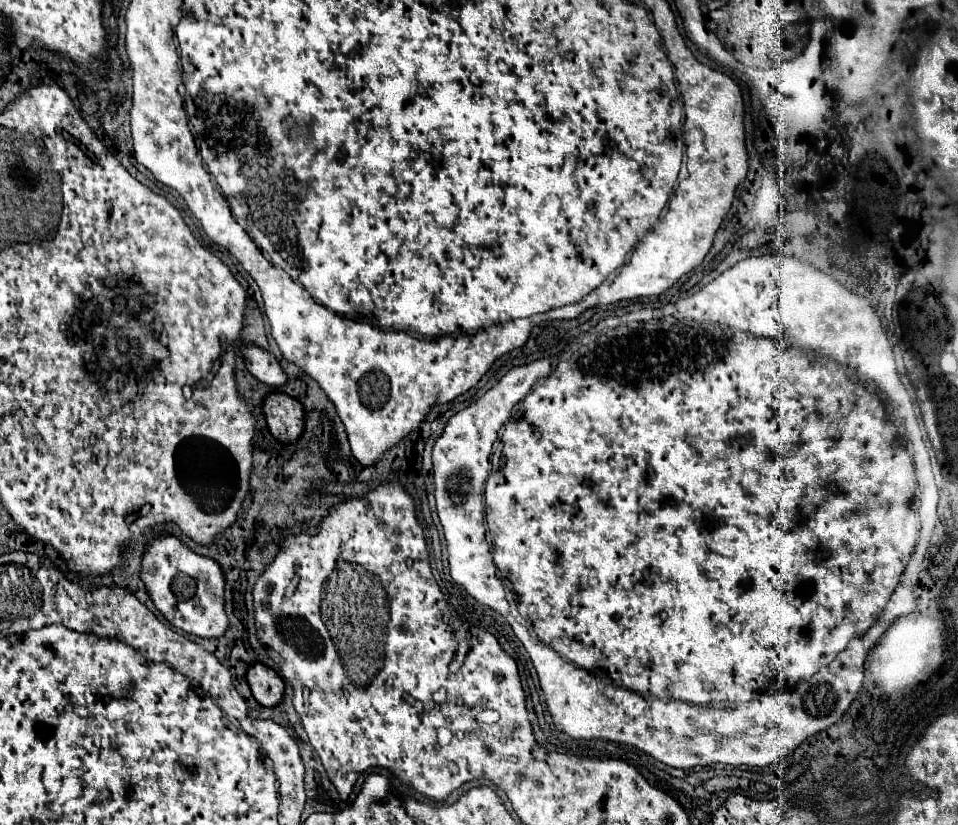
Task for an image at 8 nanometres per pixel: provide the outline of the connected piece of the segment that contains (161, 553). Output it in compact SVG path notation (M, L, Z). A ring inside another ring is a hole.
M157 538L153 540L143 554L141 580L147 586L151 600L157 610L179 630L195 634L199 638L221 638L229 620L225 614L225 580L219 564L211 558L203 558L183 546L177 538Z

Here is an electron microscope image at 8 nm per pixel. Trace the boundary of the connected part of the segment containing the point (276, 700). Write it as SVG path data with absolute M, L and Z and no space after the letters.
M255 664L247 672L247 682L253 690L255 700L261 706L273 708L273 706L281 704L283 694L285 694L285 682L275 670L271 670L263 664Z

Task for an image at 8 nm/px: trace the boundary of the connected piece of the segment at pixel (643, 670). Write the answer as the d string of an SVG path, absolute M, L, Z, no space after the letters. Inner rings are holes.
M765 254L765 256L751 256L751 258L747 258L747 260L741 260L741 262L739 262L739 264L735 264L735 266L733 266L733 268L729 268L729 270L727 270L727 272L723 272L723 274L721 274L721 276L719 276L719 278L717 278L717 280L713 280L713 282L709 282L709 284L707 284L707 286L703 286L703 288L701 288L701 290L699 290L699 292L697 292L697 294L693 294L693 296L691 296L691 298L685 298L685 300L679 300L679 302L675 302L675 303L668 303L668 304L666 304L666 305L664 305L664 306L663 306L663 307L661 307L661 308L657 308L657 309L655 309L655 310L649 310L649 309L648 309L648 308L641 308L641 309L639 309L639 310L636 310L636 311L632 311L632 312L629 312L629 313L626 313L626 314L624 314L624 315L622 315L622 316L621 316L621 317L620 317L620 316L610 316L610 317L608 317L608 318L605 318L605 319L603 319L603 320L601 320L601 322L599 322L599 328L597 328L597 326L595 326L595 328L591 328L591 330L589 330L589 332L587 332L587 334L583 334L583 338L581 338L581 342L577 342L577 344L569 344L569 346L567 346L567 348L565 348L565 350L563 350L563 352L561 352L561 356L559 356L559 362L557 362L557 366L555 366L555 368L553 368L553 370L551 370L551 362L549 362L549 358L541 358L541 360L535 360L535 362L531 362L531 364L525 364L525 366L515 366L515 368L511 368L511 370L509 370L509 372L507 372L507 374L505 374L505 376L503 376L503 378L501 378L501 380L499 380L499 382L497 382L497 384L495 384L495 386L493 386L493 388L491 388L491 390L489 390L489 392L485 392L485 394L483 394L483 396L481 396L481 398L479 398L479 400L477 400L477 402L475 402L475 404L471 404L471 406L469 406L469 408L463 408L463 410L461 410L461 412L457 412L457 414L455 414L455 416L451 416L451 420L449 420L449 422L447 422L447 426L445 426L445 430L443 430L443 434L441 434L441 436L439 436L439 438L437 438L437 442L435 442L435 446L433 446L433 476L435 476L435 488L437 488L437 490L435 490L435 500L437 500L437 514L439 514L439 520L441 520L441 526L443 526L443 534L445 534L445 540L447 540L447 550L449 550L449 566L451 566L451 578L453 578L453 580L455 580L455 584L459 584L459 586L461 586L461 588L463 588L463 590L465 590L465 592L467 592L467 594L471 594L471 596L473 596L473 598L475 598L475 600L477 600L477 602L481 602L481 604L483 604L483 606L489 606L489 608L493 608L493 610L495 610L495 612L499 612L499 614L501 614L501 616L503 616L503 618L505 618L505 620L507 620L507 622L509 622L509 624L511 624L511 628L513 628L513 632L515 632L515 636L517 636L517 638L519 638L519 640L521 640L521 644L523 644L523 646L525 646L525 648L527 648L527 652L529 652L529 656L531 656L531 662L533 662L533 664L535 664L535 670L537 670L537 674L539 674L539 682L541 682L541 688L543 688L543 694L545 694L545 702L547 702L547 708L549 708L549 714L551 714L551 718L553 718L553 724L555 724L555 728L557 728L557 730L559 730L559 732L561 732L561 734L567 734L567 736L571 736L571 738L575 738L575 740L609 740L609 742L619 742L619 744L627 744L627 746L635 746L635 748L639 748L639 750L641 750L641 752L647 752L647 754L649 754L649 756L653 756L653 758L657 758L657 760L659 760L659 762L663 762L663 764L667 764L667 766L671 766L671 768L683 768L683 770L687 770L687 768L693 768L693 766L709 766L709 764L715 764L715 762L721 762L721 764L733 764L733 766L741 766L741 764L745 764L745 766L758 766L758 767L761 767L761 768L762 768L762 767L764 767L764 766L768 766L768 765L770 765L770 764L771 764L771 763L773 763L773 762L777 762L777 761L779 761L779 760L780 760L780 759L781 759L781 758L783 758L783 756L787 756L787 754L789 754L789 752L791 752L791 750L795 750L795 748L797 748L797 746L799 746L799 744L801 744L801 742L805 742L805 740L807 740L807 738L809 738L809 736L815 736L815 734L819 734L819 732L823 732L823 730L827 730L827 728L829 728L829 726L833 726L833 724L835 724L835 722L837 722L837 720L839 720L839 718L841 718L841 716L843 716L843 714L845 714L845 712L847 712L847 708L849 708L849 704L851 704L851 702L853 702L853 700L855 700L855 696L857 696L857 692L859 692L859 690L861 690L861 682L863 682L863 670L865 670L865 666L863 666L863 664L865 664L865 654L867 654L867 650L869 650L869 648L871 648L871 646L875 646L875 644L877 644L877 640L879 640L879 638L881 638L881 636L883 636L883 634L885 634L885 630L887 630L887 628L889 628L889 624L893 624L893 622L895 622L895 620L897 620L897 618L899 618L899 616L903 616L903 614L909 614L909 612L913 612L913 610L915 610L915 598L913 598L913 590L911 590L911 584L899 584L899 580L901 580L901 574L903 574L903 570L905 570L905 566L907 566L907 562L909 562L909 558L911 558L911 554L913 554L913 548L915 548L915 544L917 544L917 532L915 532L915 528L911 528L911 526L905 526L905 516L907 516L907 512L909 512L909 508L911 508L911 502L913 502L913 496L915 496L915 488L917 488L917 478L915 478L915 468L917 468L917 476L919 476L919 488L921 488L921 508L919 508L919 514L921 514L921 520L937 520L937 516L935 516L935 508L937 508L937 488L935 488L935 484L933 484L933 476L931 476L931 464L929 464L929 456L915 456L915 466L913 466L913 454L911 454L911 450L909 450L909 448L907 448L907 444L905 444L905 442L901 442L901 440L899 440L899 436L897 436L897 428L895 428L895 424L893 424L893 422L891 422L891 420L889 420L889 414L887 414L887 410L885 410L885 406L883 406L883 402L881 402L881 398L879 398L879 394L877 394L877 388L875 388L875 384L867 384L867 382L861 382L861 380L859 380L859 378L857 378L857 374L855 374L855 372L853 372L853 370L849 370L849 368L847 368L847 366L849 366L849 368L855 368L855 370L857 370L857 374L859 374L859 376L861 376L861 378L869 378L869 380L873 380L873 382L875 382L875 384L877 384L877 388L881 388L881 390L885 390L885 392L887 392L887 394L889 394L889 398L893 398L893 400L895 400L895 402L897 402L897 400L909 400L909 398L907 398L907 392L905 392L905 388L903 388L903 386L901 386L901 382L899 382L899 376L897 376L897 370L895 370L895 356L893 356L893 350L891 350L891 344L889 344L889 338L887 338L887 334L885 334L885 330L883 330L883 326L881 326L881 320L879 320L879 316L877 316L877 314L875 314L875 310L873 310L873 308L871 308L871 304L869 304L869 300L867 300L867 298L863 298L863 296L857 296L857 294L853 294L853 292L849 292L849 290L847 290L847 288L845 288L845 286L841 286L841 284L839 284L839 282L837 282L837 280L835 280L835 278L833 278L833 276L829 276L829 274L825 274L825 272L821 272L821 270L817 270L817 268L813 268L813 266L811 266L811 264L805 264L805 262L801 262L801 260L797 260L797 258L787 258L787 256L773 256L773 254ZM541 378L545 378L545 382L541 382L541 384L539 384L539 386L535 386L535 388L533 388L533 384L535 384L535 382L537 382L537 380L541 380ZM497 436L499 436L499 442L497 442L497 450L495 450L495 462L497 462L497 464L495 464L495 468L493 468L493 472L491 472L491 474L489 474L489 470L490 470L490 467L491 467L491 465L490 465L490 460L489 460L489 458L490 458L490 456L491 456L491 448L493 448L493 442L495 442L495 440L497 440ZM485 478L487 478L487 486L485 486L485 504L487 504L487 526L489 526L489 544L491 544L491 548L493 548L493 560L495 560L495 562L493 562L493 560L491 560L491 548L489 548L489 544L487 544L487 540L485 540L485 508L483 508L483 484L485 484ZM505 592L506 592L506 596L507 596L507 597L511 597L511 598L512 598L512 597L513 597L513 598L514 598L514 600L510 600L510 602L514 602L514 603L510 603L510 607L511 607L511 610L512 610L512 611L513 611L513 613L512 613L512 614L513 614L513 615L514 615L514 617L515 617L515 618L516 618L516 620L515 620L515 618L513 618L513 616L511 616L511 612L509 612L509 602L507 602L507 600L505 600ZM855 636L861 636L861 638L857 638L857 644L859 644L859 646L855 646L855 648L851 648L851 650L847 650L847 652L843 652L843 650L845 650L845 648L847 648L847 644L849 644L849 640L851 640L851 638L855 638ZM635 692L639 692L639 694L643 694L643 696L651 696L651 698L673 698L673 700L667 700L667 702L665 702L665 700L647 700L647 698L643 698L643 696L639 696L639 694L635 694Z

